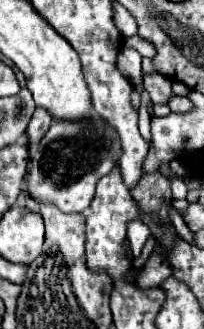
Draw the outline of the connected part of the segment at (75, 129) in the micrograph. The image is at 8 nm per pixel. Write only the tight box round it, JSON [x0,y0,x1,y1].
[30,113,122,213]

